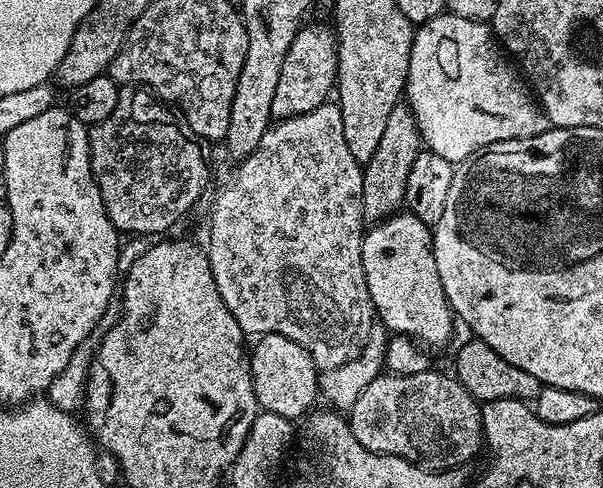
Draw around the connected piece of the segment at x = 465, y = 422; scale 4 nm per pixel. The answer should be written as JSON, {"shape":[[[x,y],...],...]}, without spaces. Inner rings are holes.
{"shape":[[[429,370],[418,374],[393,376],[381,374],[373,378],[350,411],[350,423],[354,438],[366,446],[366,450],[380,452],[383,456],[397,456],[412,464],[419,464],[429,470],[451,470],[467,465],[471,456],[482,452],[481,405],[464,389],[455,375],[443,376]]]}

